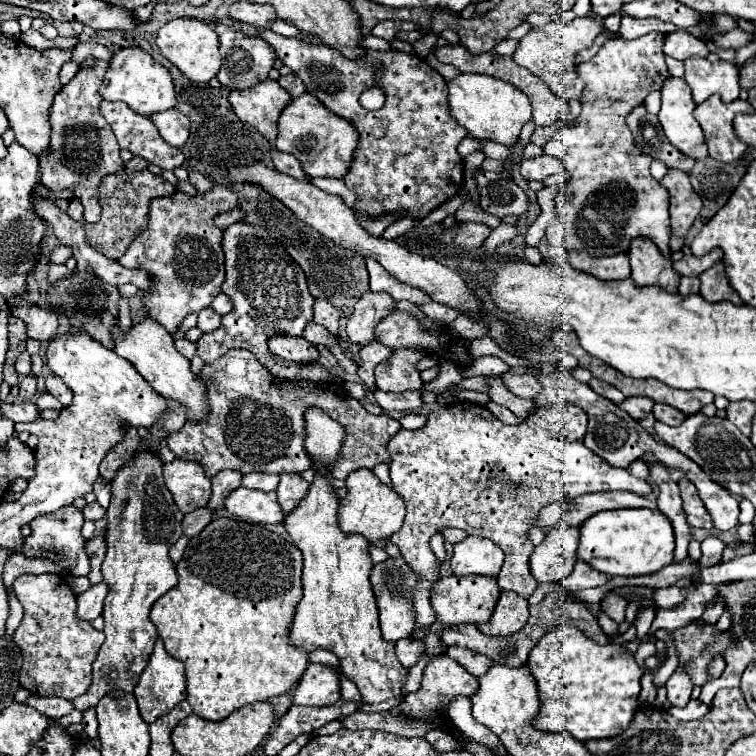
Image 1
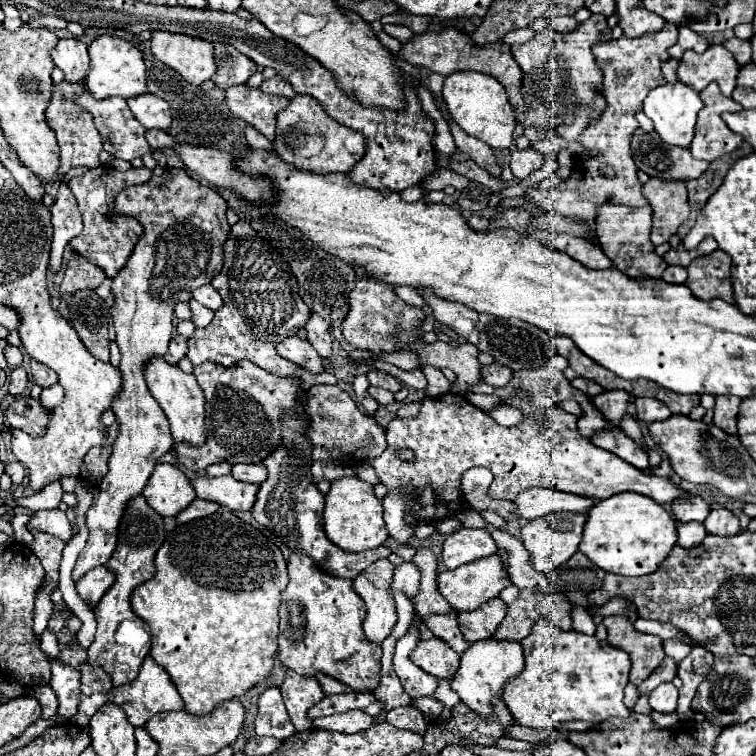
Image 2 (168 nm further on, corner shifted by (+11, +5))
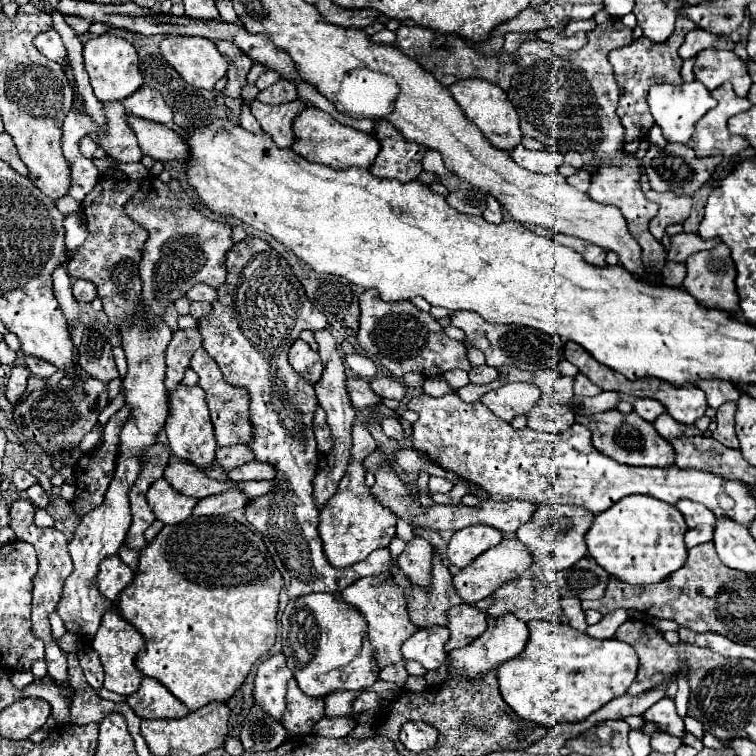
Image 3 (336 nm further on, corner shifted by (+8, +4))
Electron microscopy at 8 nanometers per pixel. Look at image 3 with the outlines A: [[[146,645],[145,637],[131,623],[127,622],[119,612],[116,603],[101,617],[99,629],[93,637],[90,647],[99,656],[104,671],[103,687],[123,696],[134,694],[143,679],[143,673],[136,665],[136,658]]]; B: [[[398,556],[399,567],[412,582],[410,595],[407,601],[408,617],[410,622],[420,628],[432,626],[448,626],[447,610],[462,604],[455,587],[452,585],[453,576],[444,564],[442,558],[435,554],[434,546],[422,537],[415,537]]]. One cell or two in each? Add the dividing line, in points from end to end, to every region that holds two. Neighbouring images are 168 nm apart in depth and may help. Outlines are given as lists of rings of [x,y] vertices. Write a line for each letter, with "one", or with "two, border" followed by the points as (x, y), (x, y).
A: one
B: two, border (434, 553), (431, 559), (431, 585), (429, 589), (426, 590), (415, 583), (412, 584)

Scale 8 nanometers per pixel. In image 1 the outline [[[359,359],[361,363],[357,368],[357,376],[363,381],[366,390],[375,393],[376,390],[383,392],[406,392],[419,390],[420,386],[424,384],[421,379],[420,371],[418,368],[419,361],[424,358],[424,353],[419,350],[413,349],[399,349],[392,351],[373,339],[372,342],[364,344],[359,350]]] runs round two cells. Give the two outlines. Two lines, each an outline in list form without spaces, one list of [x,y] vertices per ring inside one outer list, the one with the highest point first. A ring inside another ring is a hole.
[[[373,339],[372,342],[361,347],[358,355],[361,363],[358,365],[356,374],[363,381],[362,384],[365,385],[366,390],[375,393],[374,370],[380,362],[388,360],[393,355],[393,351]]]
[[[394,350],[393,355],[380,362],[374,370],[376,390],[395,393],[419,390],[424,381],[417,363],[424,356],[419,350]]]

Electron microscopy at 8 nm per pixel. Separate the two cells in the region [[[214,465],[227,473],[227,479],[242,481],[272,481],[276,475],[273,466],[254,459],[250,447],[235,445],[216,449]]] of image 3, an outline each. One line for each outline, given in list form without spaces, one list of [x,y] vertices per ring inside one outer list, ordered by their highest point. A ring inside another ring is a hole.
[[[235,445],[216,449],[214,465],[219,466],[225,473],[231,472],[246,462],[254,460],[250,447]]]
[[[254,459],[231,470],[231,472],[227,473],[227,479],[239,483],[242,481],[272,481],[275,475],[276,472],[275,469],[273,469],[273,466],[270,466],[267,462],[261,462]]]

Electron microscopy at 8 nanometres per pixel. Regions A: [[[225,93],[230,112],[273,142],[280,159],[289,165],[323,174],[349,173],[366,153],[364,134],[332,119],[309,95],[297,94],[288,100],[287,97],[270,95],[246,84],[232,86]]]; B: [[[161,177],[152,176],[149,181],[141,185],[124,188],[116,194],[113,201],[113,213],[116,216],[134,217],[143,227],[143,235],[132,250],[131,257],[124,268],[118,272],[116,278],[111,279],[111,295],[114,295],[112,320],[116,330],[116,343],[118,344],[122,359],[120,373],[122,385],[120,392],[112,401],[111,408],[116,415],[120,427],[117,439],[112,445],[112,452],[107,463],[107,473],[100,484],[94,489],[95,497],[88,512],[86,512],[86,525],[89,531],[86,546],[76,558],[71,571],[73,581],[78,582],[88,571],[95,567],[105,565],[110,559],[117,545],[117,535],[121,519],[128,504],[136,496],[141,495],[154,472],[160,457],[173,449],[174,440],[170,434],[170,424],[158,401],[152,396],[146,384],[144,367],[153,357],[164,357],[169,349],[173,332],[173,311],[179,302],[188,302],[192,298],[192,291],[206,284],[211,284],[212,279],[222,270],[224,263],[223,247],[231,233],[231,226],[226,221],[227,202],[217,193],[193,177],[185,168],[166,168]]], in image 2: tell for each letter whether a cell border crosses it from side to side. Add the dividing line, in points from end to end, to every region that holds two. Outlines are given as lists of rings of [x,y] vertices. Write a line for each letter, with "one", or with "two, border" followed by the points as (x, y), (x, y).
A: two, border (290, 100), (276, 115), (273, 142)
B: one

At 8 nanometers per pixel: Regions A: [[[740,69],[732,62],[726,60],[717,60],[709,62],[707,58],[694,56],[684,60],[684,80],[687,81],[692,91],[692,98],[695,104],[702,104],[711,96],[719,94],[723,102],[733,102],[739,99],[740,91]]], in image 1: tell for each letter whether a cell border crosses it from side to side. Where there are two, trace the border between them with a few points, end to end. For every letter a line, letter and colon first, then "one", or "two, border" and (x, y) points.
A: one

